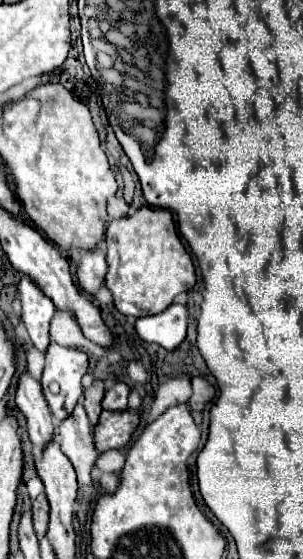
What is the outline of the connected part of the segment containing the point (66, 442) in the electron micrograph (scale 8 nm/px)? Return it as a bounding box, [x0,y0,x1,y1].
[58,402,98,486]

